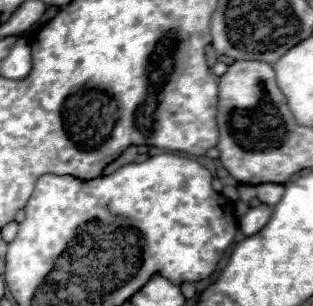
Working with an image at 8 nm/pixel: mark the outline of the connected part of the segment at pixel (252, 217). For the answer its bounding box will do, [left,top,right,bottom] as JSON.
[240,205,272,235]

